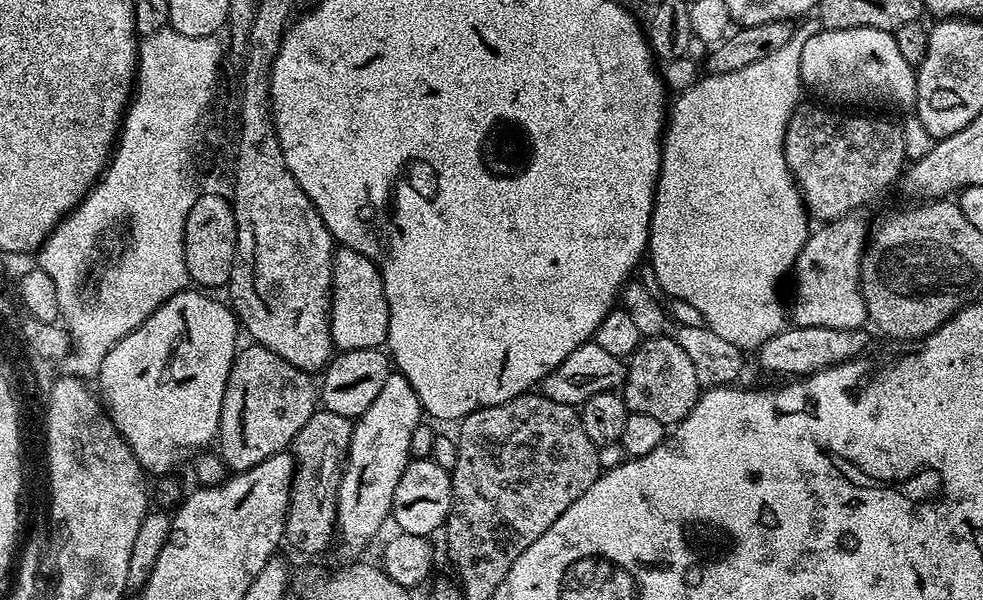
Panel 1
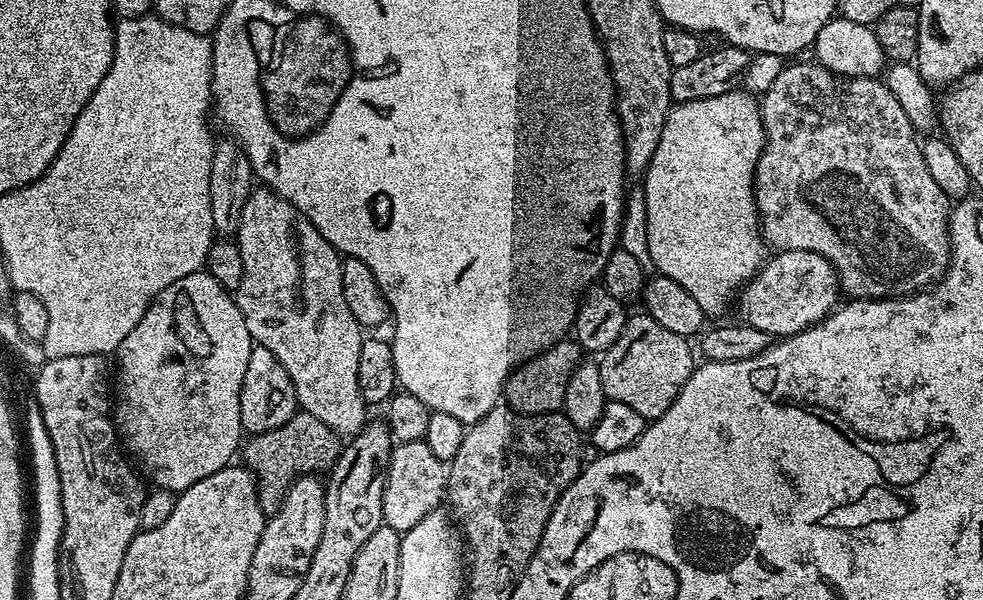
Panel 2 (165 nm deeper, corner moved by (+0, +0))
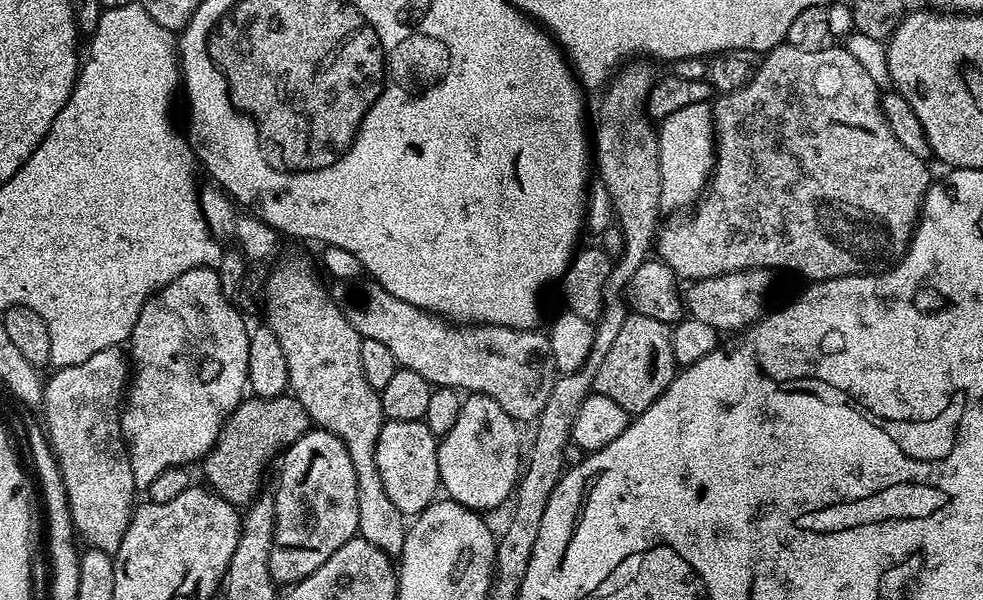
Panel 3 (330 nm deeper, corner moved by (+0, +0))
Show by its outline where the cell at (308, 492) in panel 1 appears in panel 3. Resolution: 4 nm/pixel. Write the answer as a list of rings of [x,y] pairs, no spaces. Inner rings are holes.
[[[291,394],[268,399],[245,398],[235,408],[212,451],[204,457],[202,467],[207,487],[226,502],[247,506],[261,495],[260,483],[272,459],[279,457],[290,445],[298,442],[313,427],[306,414],[306,406]]]

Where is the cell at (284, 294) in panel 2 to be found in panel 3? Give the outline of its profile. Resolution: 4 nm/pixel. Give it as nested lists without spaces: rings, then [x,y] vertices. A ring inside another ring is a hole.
[[[288,260],[269,274],[268,285],[265,283],[262,288],[262,312],[263,315],[268,315],[266,325],[274,332],[275,338],[278,338],[286,356],[291,395],[296,396],[302,406],[306,406],[306,414],[315,427],[324,428],[339,438],[346,446],[350,462],[354,464],[358,486],[359,535],[363,536],[366,542],[381,548],[387,556],[399,557],[404,545],[406,517],[400,513],[398,506],[394,506],[394,502],[390,502],[390,497],[386,495],[386,486],[382,486],[382,474],[378,474],[376,443],[385,418],[380,394],[372,389],[370,382],[366,382],[366,374],[362,374],[362,338],[358,330],[350,326],[344,308],[332,301],[332,296],[324,289],[323,282],[316,277],[315,270],[304,260]]]

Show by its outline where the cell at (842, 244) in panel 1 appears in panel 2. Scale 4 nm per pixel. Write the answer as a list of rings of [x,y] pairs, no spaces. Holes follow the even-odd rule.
[[[786,250],[776,252],[773,257],[765,259],[756,275],[744,284],[738,303],[743,323],[762,330],[770,338],[783,338],[813,328],[826,319],[837,307],[842,289],[835,266],[822,254]]]

